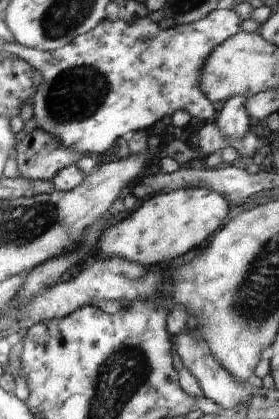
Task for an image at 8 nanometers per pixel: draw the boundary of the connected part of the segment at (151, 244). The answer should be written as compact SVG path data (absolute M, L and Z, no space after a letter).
M182 187L152 195L127 218L106 227L98 244L108 260L120 258L137 262L145 268L158 267L201 246L226 218L230 204L223 195L204 187Z

